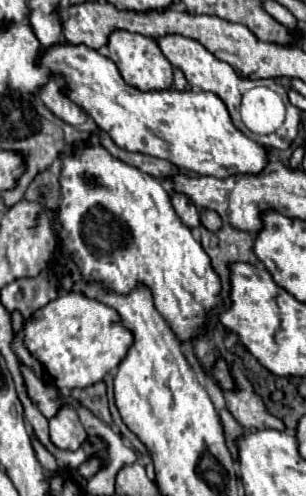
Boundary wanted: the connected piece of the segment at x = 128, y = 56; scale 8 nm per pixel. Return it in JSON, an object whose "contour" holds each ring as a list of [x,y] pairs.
{"contour":[[[114,31],[108,39],[108,49],[110,49],[110,59],[116,63],[122,79],[128,85],[132,85],[140,91],[170,89],[174,67],[162,55],[160,47],[156,45],[156,41],[152,37],[144,37],[140,33],[130,33],[130,31]]]}

